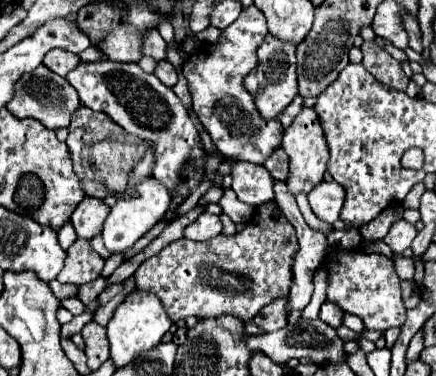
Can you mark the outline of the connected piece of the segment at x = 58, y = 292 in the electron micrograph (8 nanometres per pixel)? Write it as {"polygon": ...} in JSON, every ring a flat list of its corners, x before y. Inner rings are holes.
{"polygon":[[57,279,51,281,49,287,51,287,51,291,55,293,55,297,57,297,59,301,69,299,69,297,77,297,77,291,79,291,79,285,73,285,73,283,59,283]]}

